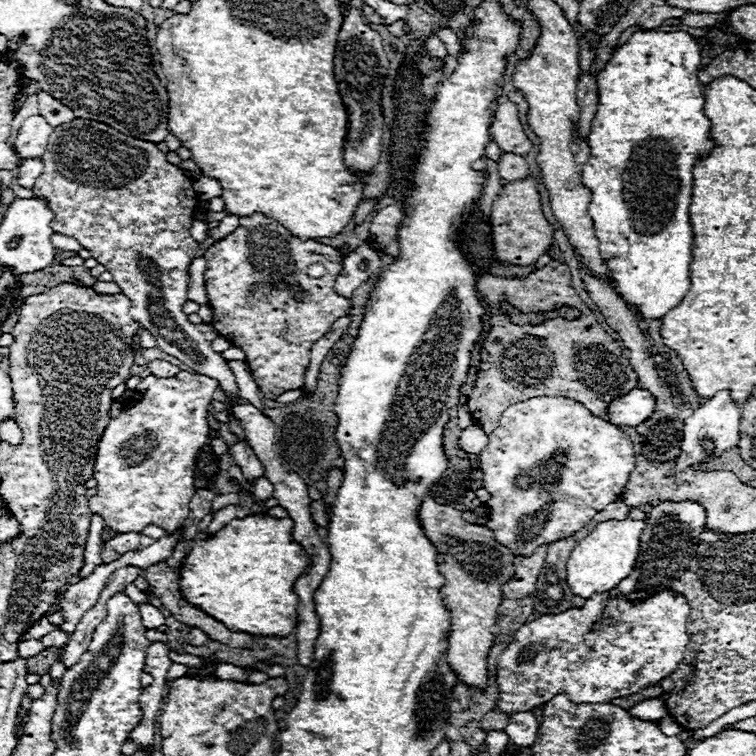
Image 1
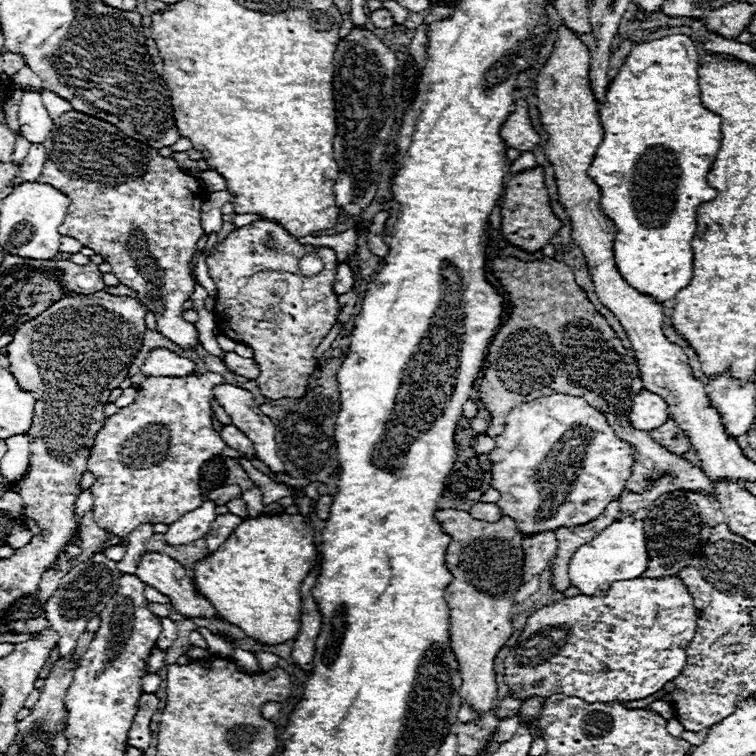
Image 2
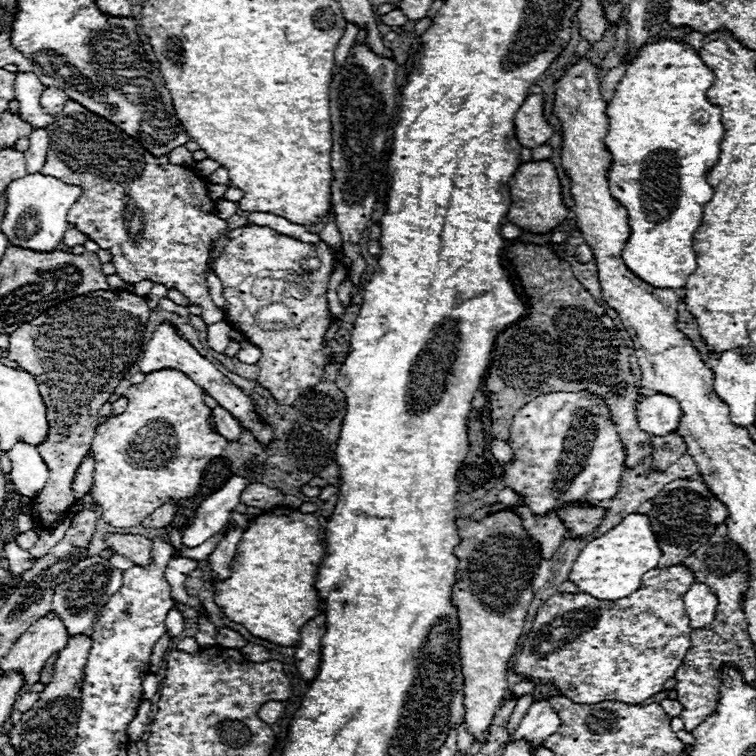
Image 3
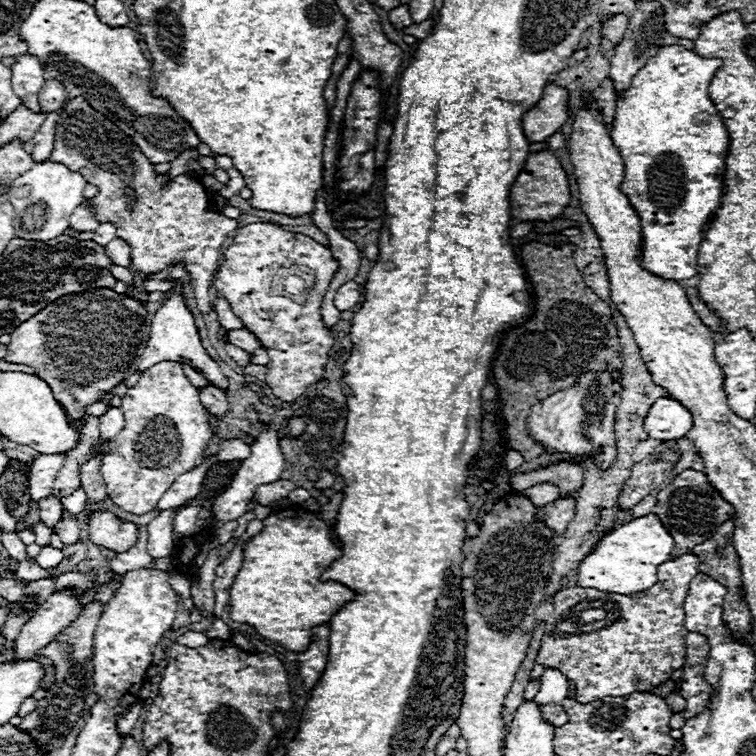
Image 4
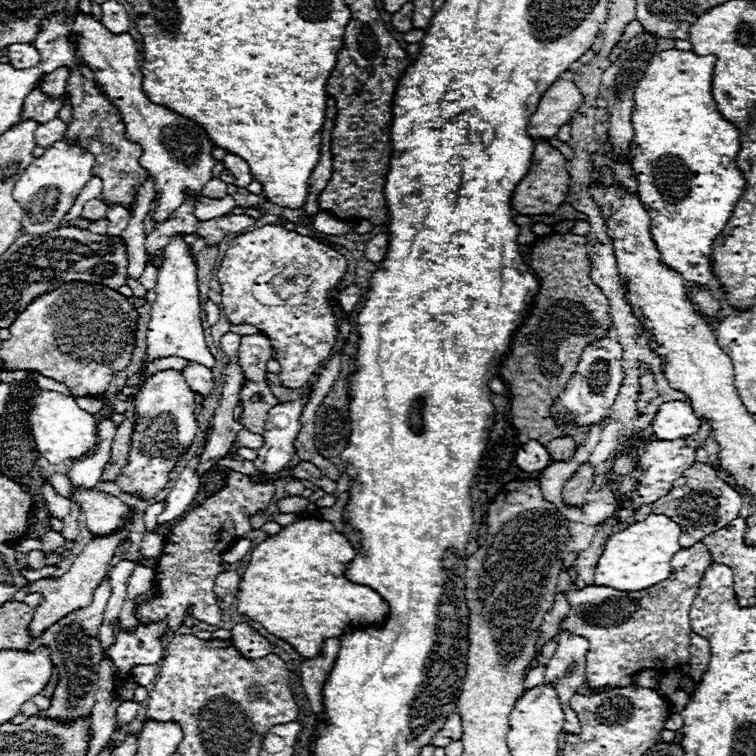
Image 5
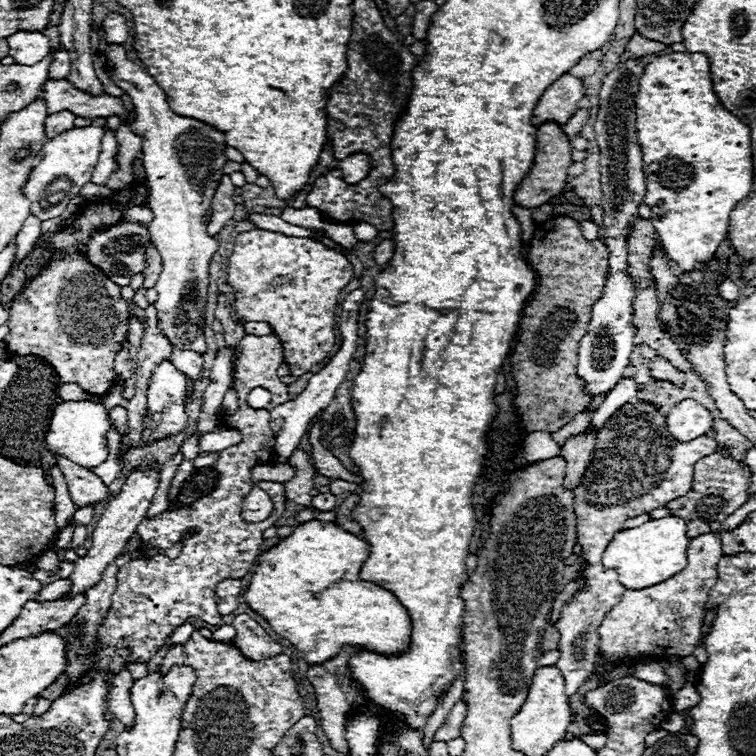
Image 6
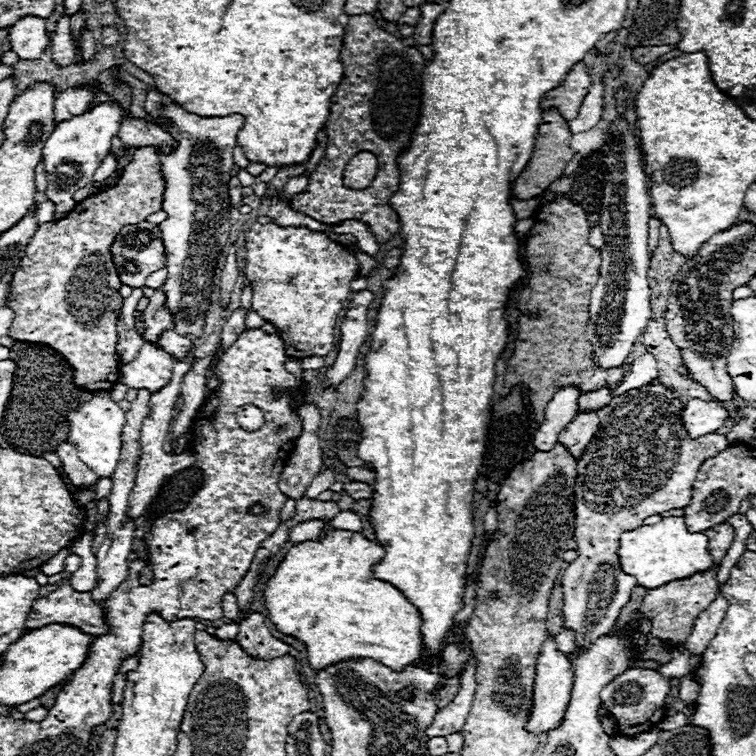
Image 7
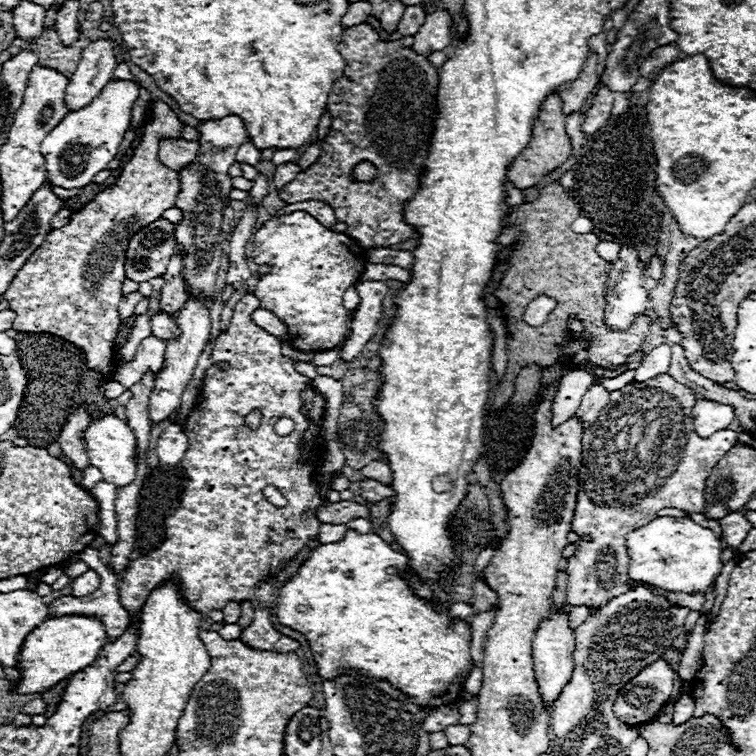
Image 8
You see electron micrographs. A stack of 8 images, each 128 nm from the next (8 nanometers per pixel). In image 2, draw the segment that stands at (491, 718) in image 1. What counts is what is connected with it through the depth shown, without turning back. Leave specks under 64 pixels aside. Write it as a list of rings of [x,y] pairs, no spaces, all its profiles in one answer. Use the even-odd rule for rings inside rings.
[[[506,696],[506,698],[500,702],[500,708],[498,708],[498,718],[508,718],[508,716],[518,714],[520,704],[522,704],[522,700],[518,700],[518,698],[514,698],[514,696]]]

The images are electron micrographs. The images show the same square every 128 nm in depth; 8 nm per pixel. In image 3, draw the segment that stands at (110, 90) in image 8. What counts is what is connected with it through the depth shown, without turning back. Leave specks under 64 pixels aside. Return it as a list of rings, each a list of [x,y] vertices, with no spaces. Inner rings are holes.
[[[42,172],[26,174],[24,178],[12,180],[6,190],[8,210],[2,222],[2,230],[10,244],[26,246],[30,250],[54,250],[60,246],[62,236],[68,228],[68,210],[80,198],[80,186],[66,184],[60,178],[44,176]]]

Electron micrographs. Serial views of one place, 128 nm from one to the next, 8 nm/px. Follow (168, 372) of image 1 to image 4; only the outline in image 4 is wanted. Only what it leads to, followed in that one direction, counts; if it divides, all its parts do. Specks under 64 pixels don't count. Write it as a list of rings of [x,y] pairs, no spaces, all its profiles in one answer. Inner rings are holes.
[[[172,280],[172,294],[160,304],[160,308],[156,310],[154,318],[152,318],[152,324],[150,324],[150,340],[148,340],[148,346],[144,350],[144,354],[140,356],[140,362],[138,362],[138,372],[146,372],[148,368],[152,368],[154,364],[158,362],[164,362],[164,360],[176,360],[176,362],[186,362],[190,366],[194,366],[196,370],[204,372],[204,378],[210,380],[214,386],[220,386],[220,390],[224,390],[228,386],[228,380],[224,378],[222,370],[218,368],[218,364],[208,356],[208,352],[204,350],[202,342],[200,342],[200,334],[198,334],[198,328],[196,328],[196,322],[194,322],[194,316],[192,312],[188,310],[186,306],[186,300],[182,296],[182,280]]]

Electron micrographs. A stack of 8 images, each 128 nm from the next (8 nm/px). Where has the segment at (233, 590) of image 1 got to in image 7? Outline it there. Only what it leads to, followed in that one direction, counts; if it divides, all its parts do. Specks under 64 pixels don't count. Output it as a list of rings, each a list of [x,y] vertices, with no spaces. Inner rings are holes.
[[[334,530],[324,540],[308,540],[292,546],[276,574],[268,580],[264,602],[270,612],[270,620],[282,634],[290,634],[306,644],[308,662],[314,670],[324,670],[342,660],[372,658],[394,672],[402,672],[408,664],[422,656],[422,616],[418,608],[412,606],[412,602],[408,602],[396,586],[374,578],[374,566],[382,560],[382,556],[384,548],[360,532]]]

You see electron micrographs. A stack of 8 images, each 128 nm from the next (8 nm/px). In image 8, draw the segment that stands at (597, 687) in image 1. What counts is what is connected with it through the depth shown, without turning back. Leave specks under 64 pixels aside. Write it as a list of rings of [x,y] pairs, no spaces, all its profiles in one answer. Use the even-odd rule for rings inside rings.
[[[736,510],[736,512],[728,514],[726,518],[720,518],[718,522],[720,522],[722,532],[724,532],[724,540],[722,540],[722,546],[724,548],[726,546],[732,546],[732,548],[740,546],[742,540],[746,538],[748,530],[752,528],[752,524],[748,522],[744,510]],[[668,592],[668,598],[672,598],[676,606],[688,606],[690,610],[702,610],[706,602],[702,594],[684,594],[684,592]]]

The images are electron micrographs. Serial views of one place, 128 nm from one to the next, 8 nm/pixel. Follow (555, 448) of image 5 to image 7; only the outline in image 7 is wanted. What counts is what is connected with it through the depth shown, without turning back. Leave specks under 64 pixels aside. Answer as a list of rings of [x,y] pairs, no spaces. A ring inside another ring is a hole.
[[[600,388],[594,392],[586,392],[580,396],[580,410],[588,412],[588,410],[600,410],[606,406],[606,402],[612,400],[612,388]]]

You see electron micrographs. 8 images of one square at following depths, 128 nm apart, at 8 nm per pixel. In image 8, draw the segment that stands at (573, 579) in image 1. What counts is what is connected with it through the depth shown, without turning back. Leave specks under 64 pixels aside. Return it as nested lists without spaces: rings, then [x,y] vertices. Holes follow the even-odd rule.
[[[658,516],[650,524],[626,536],[630,556],[630,578],[670,592],[706,592],[724,568],[722,546],[712,530],[696,524],[690,518]]]

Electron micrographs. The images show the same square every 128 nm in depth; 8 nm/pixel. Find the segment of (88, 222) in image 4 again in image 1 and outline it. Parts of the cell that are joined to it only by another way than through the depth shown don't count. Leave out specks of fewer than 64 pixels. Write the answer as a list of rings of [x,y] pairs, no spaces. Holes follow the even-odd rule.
[[[54,234],[52,236],[52,244],[58,248],[58,250],[64,250],[64,252],[80,252],[82,246],[70,238],[70,236],[62,236],[62,234]]]

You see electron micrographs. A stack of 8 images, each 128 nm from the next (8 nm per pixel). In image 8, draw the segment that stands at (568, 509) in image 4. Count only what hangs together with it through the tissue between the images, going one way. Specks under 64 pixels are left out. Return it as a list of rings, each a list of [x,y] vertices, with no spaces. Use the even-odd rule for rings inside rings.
[[[594,378],[594,382],[592,382],[592,386],[588,388],[588,392],[584,394],[584,398],[582,398],[582,404],[580,404],[580,408],[578,408],[578,416],[580,418],[584,418],[584,422],[594,422],[596,420],[596,414],[604,408],[604,404],[608,402],[608,396],[610,396],[610,392],[602,386],[602,384],[598,384],[596,382],[596,378]]]

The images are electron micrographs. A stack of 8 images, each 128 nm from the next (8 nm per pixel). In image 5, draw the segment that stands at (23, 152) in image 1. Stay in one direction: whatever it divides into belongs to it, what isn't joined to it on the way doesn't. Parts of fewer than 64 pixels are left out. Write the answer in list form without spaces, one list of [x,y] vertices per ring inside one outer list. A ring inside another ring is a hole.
[[[12,44],[6,48],[6,56],[10,58],[10,64],[18,70],[32,68],[40,60],[40,52],[34,48],[34,44]]]

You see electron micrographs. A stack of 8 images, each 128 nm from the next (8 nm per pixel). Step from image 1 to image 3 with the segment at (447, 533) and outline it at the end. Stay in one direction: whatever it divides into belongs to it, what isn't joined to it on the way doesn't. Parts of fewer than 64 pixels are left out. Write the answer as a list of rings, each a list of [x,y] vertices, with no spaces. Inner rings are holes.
[[[512,510],[494,512],[480,522],[472,522],[468,518],[458,518],[458,534],[462,538],[460,548],[454,554],[460,558],[456,572],[456,586],[452,588],[452,600],[458,608],[460,618],[460,660],[464,670],[464,728],[474,736],[476,742],[484,744],[492,726],[492,718],[500,708],[504,696],[508,694],[508,662],[518,648],[518,638],[524,630],[524,618],[528,614],[528,606],[534,600],[532,578],[540,566],[540,548],[528,536],[528,530],[522,524],[522,518]]]

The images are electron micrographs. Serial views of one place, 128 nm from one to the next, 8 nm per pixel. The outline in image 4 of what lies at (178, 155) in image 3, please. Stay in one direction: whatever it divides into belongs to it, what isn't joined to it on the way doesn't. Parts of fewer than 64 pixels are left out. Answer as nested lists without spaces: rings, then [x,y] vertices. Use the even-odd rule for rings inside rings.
[[[189,149],[180,153],[178,158],[176,158],[174,161],[170,163],[171,168],[168,172],[169,177],[173,178],[175,176],[186,173],[190,160],[198,157],[199,157],[199,153],[197,150]]]

